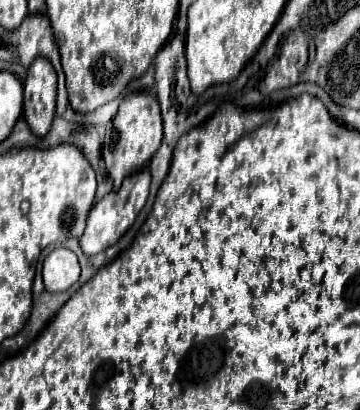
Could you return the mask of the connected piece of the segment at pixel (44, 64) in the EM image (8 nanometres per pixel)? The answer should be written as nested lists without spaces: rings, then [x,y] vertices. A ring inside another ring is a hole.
[[[34,60],[24,82],[24,118],[42,138],[52,126],[56,110],[56,72],[48,60]]]

